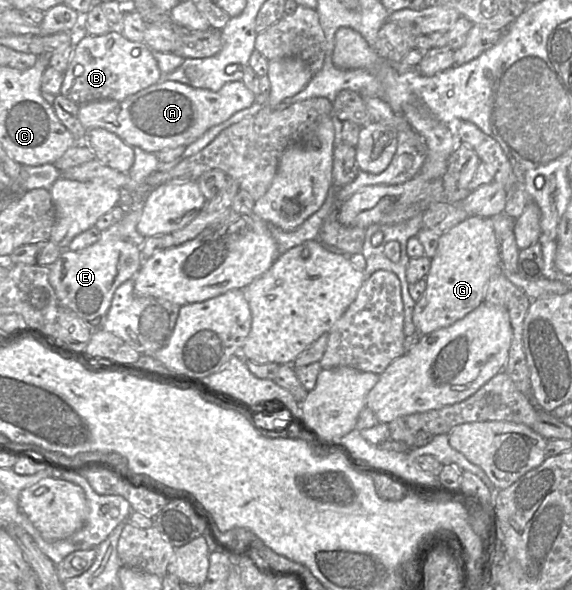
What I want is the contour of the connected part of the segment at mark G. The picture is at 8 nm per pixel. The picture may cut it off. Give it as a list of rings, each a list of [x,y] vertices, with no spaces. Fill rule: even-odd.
[[[468,216],[444,232],[431,259],[426,290],[414,306],[412,319],[416,331],[427,335],[464,318],[485,301],[490,278],[501,272],[501,244],[496,238],[490,217]]]

